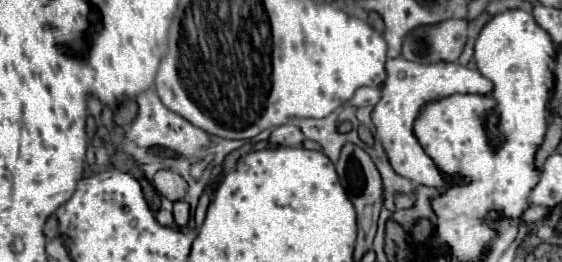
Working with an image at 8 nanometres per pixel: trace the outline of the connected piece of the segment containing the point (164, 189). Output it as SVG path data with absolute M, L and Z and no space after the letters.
M160 169L156 175L154 175L154 187L156 187L156 191L162 195L162 197L166 197L168 201L182 201L184 197L186 197L186 193L188 193L188 185L186 185L186 181L178 175L178 173L174 173L174 171L170 171L170 169Z

